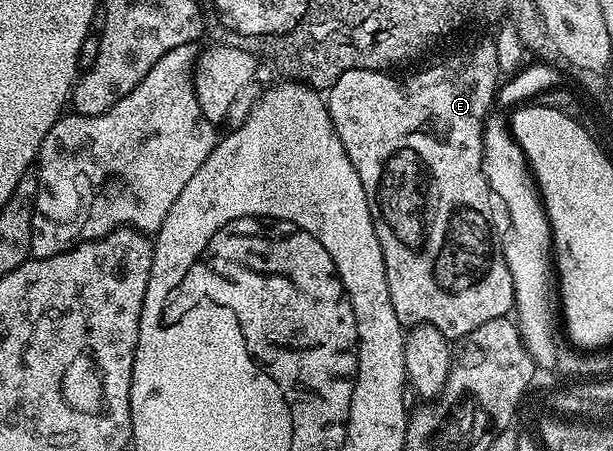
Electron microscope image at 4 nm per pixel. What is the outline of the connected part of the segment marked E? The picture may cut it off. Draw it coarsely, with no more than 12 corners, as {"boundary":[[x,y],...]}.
{"boundary":[[492,39],[406,81],[343,71],[331,123],[403,327],[514,312],[493,230]]}

